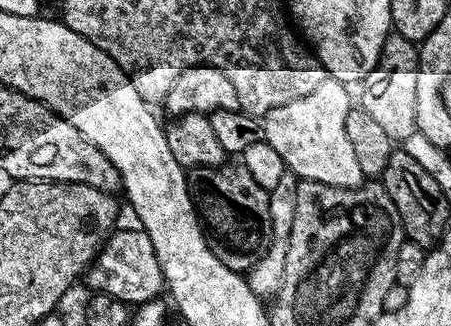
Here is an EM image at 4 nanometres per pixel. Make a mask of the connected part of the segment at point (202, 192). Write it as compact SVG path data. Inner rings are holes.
M224 164L221 166L196 166L189 174L189 189L191 197L197 203L197 213L206 233L211 251L230 270L240 272L250 271L252 266L263 258L263 254L271 247L273 223L271 221L271 195L268 190L261 188L257 180L241 164Z

